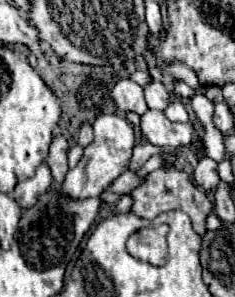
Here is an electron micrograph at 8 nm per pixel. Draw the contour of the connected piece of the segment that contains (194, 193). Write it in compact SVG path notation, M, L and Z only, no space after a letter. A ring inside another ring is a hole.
M169 166L169 168L161 168L161 170L155 170L151 174L145 176L145 180L129 192L131 198L133 198L133 206L131 206L131 212L135 212L139 218L145 218L145 220L153 220L155 216L159 216L161 212L169 212L169 210L183 210L191 222L193 222L193 230L203 236L207 230L205 230L205 220L207 216L213 212L213 204L211 200L205 196L205 192L201 188L197 188L189 174L183 170L183 168L177 168L177 166Z

